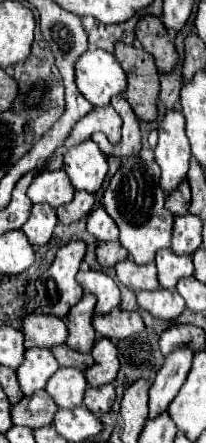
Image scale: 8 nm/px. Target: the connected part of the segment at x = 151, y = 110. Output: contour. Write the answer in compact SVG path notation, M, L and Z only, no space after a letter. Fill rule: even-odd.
M118 43L114 51L124 73L128 75L128 89L124 97L132 105L140 121L156 121L158 99L160 99L160 73L154 59L140 45Z

